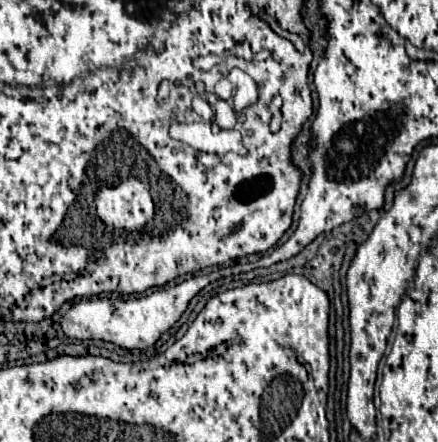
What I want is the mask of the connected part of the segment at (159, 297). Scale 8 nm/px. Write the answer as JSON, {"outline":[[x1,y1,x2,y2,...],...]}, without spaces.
{"outline":[[208,273,198,275,192,279,186,279,174,287,154,291,146,297,130,297,130,299,88,299,72,305,72,309,64,315,60,325,68,337,74,339,102,339,108,343,114,343,122,349,146,349,152,347,162,333,166,333,186,311,190,299,204,289,208,283,222,277,220,273]]}

